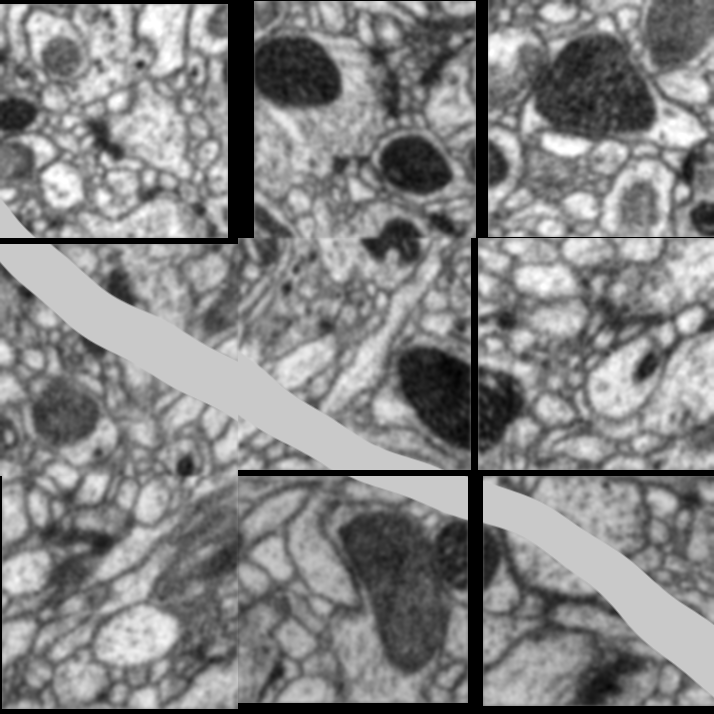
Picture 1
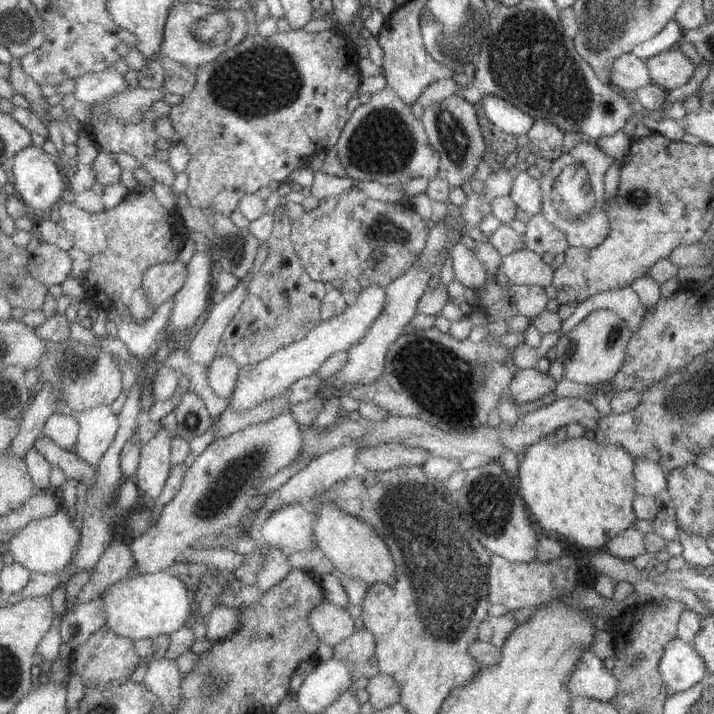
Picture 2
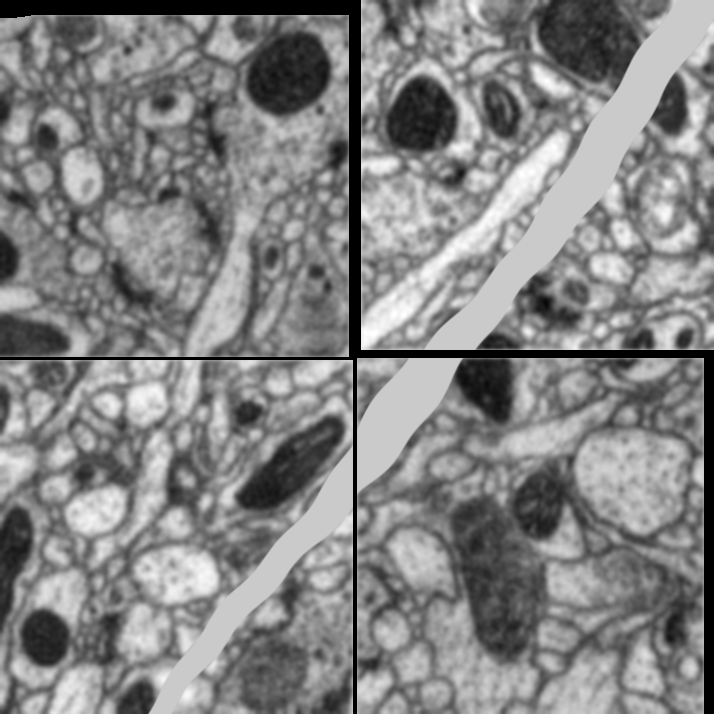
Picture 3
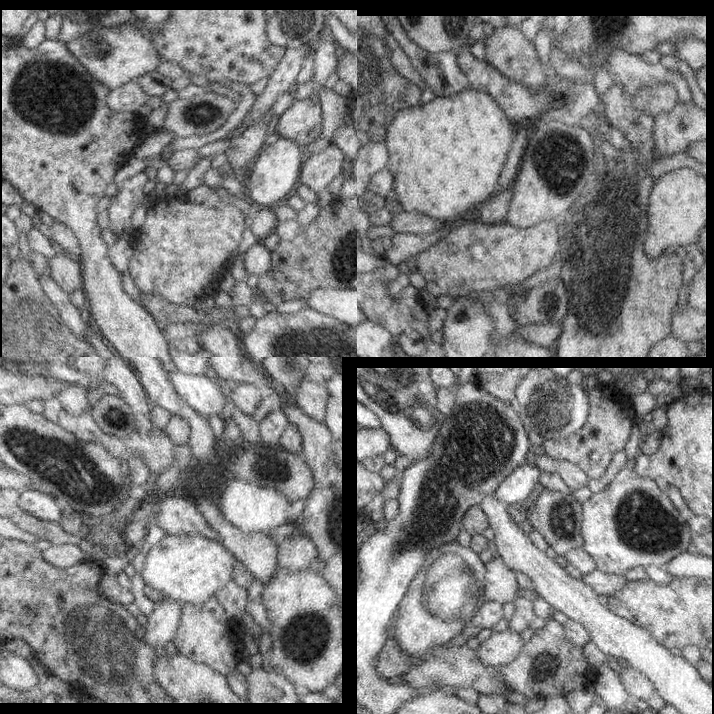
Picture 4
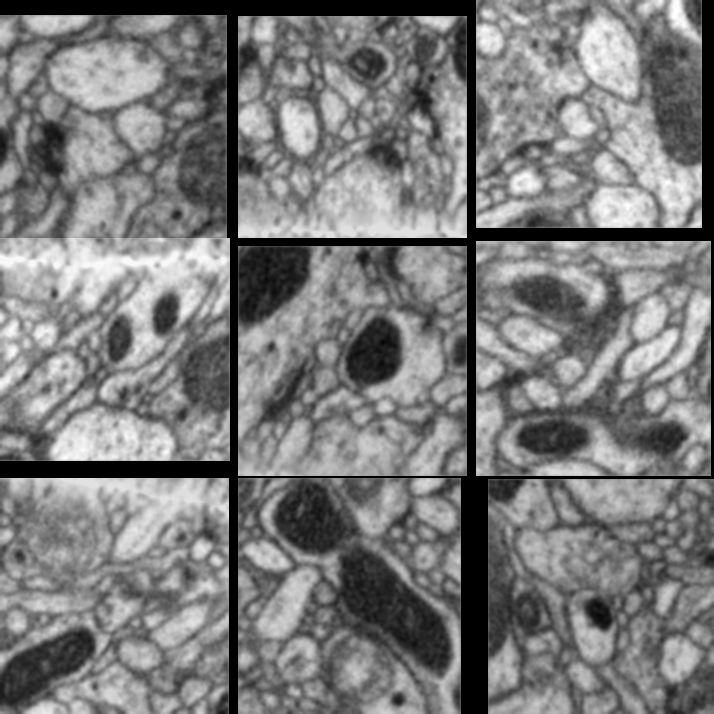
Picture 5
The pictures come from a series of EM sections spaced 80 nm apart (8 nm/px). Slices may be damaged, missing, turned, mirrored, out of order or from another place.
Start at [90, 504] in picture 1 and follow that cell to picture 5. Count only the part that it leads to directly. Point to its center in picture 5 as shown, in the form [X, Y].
[640, 362]

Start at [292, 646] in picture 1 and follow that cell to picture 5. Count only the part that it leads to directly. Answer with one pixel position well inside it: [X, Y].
[574, 119]

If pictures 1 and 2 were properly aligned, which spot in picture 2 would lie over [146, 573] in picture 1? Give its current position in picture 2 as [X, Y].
[155, 544]

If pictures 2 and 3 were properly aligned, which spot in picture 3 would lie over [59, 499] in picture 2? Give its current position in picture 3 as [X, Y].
[104, 468]

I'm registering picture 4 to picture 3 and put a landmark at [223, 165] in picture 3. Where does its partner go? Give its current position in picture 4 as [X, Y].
[116, 178]

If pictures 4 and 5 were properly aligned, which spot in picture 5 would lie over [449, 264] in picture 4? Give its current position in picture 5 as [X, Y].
[613, 567]

